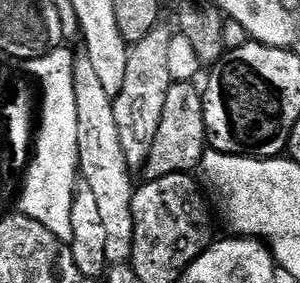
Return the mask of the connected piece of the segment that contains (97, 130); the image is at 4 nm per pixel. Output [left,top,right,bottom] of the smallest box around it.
[73,56,133,263]

